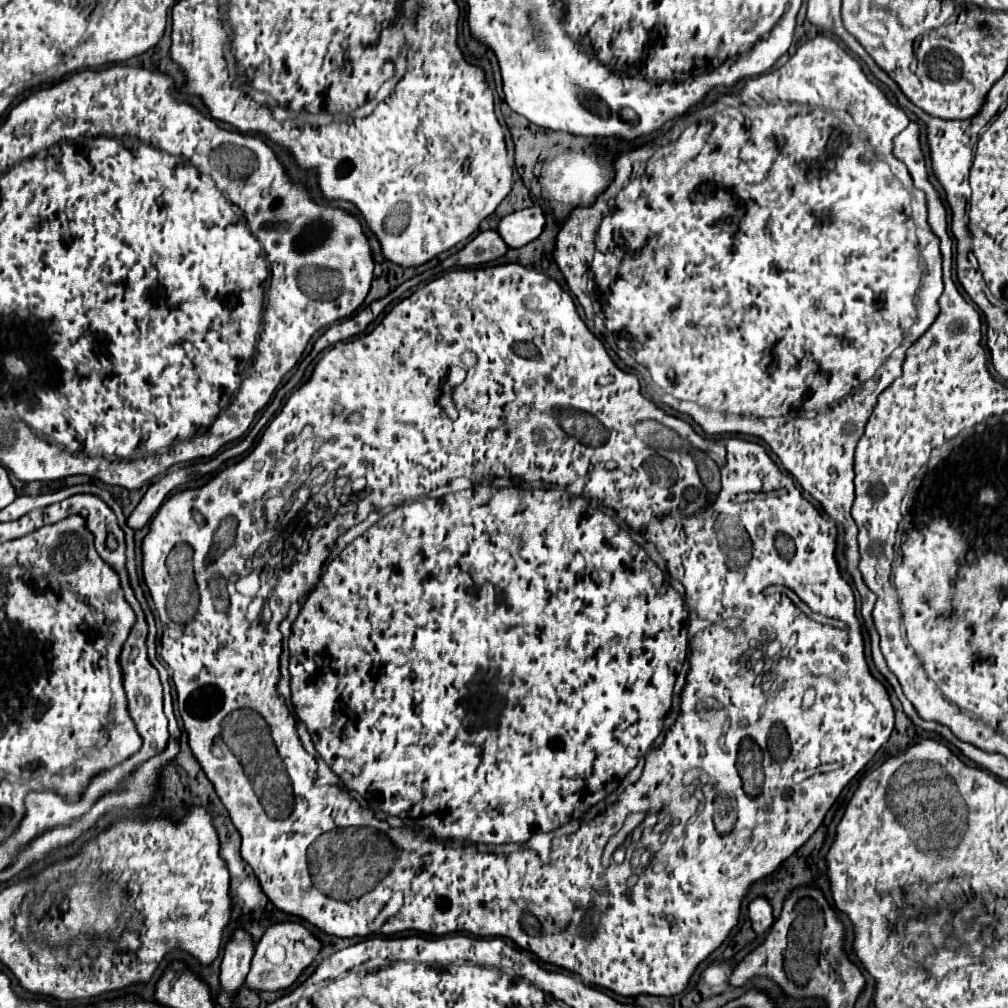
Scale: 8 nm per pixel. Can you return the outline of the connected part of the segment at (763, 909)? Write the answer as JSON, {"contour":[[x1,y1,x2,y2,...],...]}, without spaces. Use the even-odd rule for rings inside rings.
{"contour":[[757,896,749,902,749,918,757,934,765,934,773,922,773,908,765,896]]}

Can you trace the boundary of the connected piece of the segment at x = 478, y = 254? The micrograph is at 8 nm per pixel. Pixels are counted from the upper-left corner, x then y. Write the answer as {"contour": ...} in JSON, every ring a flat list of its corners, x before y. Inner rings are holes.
{"contour":[[497,230,479,232,457,254,457,264,459,266,479,266,479,264,487,264,487,262,493,262,493,260,505,256,507,250,509,250,509,246,505,244,505,240,499,236]]}

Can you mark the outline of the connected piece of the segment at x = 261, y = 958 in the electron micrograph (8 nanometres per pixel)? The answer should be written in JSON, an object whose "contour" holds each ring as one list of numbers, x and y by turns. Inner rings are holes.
{"contour":[[293,920,275,922,275,924,271,924,265,930,263,938,255,946,255,954,253,954,253,960,251,960,251,970,249,970,243,986,253,990,253,992,265,992,265,990,279,992,279,990,287,990,315,962,315,958,321,954,321,950,323,950,321,940,309,928,305,928,303,924,293,922],[279,944,283,946,281,948,281,956,275,956,273,950]]}

